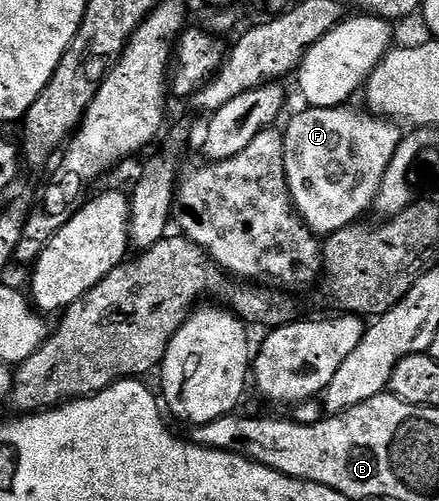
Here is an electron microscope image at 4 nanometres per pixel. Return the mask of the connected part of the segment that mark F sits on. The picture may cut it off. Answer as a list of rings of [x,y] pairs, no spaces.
[[[340,107],[337,109],[313,109],[304,108],[304,113],[299,113],[291,122],[287,129],[282,130],[283,146],[285,147],[285,175],[287,176],[287,186],[291,192],[291,202],[295,204],[295,209],[299,213],[299,218],[307,224],[308,229],[316,235],[330,235],[336,233],[338,229],[343,229],[347,225],[354,225],[360,220],[359,216],[363,212],[370,210],[375,204],[375,197],[378,195],[382,180],[385,179],[386,169],[394,157],[394,153],[399,147],[401,140],[400,126],[390,119],[384,119],[378,115],[372,115],[370,112],[362,111],[358,113],[352,107]]]

